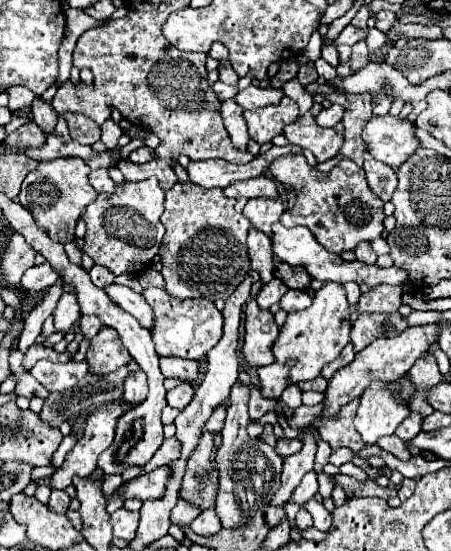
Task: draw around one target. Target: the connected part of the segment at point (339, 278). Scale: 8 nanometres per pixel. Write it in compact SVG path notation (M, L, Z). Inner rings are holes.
M274 223L272 227L274 231L274 239L272 239L272 249L274 249L274 255L280 259L280 261L286 261L290 265L302 265L306 267L306 271L326 283L326 281L334 281L334 283L348 283L348 281L354 281L358 285L366 283L370 287L376 287L380 283L394 283L394 285L406 285L408 283L408 277L404 271L398 271L396 267L390 267L390 269L380 269L378 265L366 265L366 263L360 263L360 261L344 261L340 255L336 253L330 253L326 251L318 241L316 237L308 231L308 227L284 227L282 223Z

